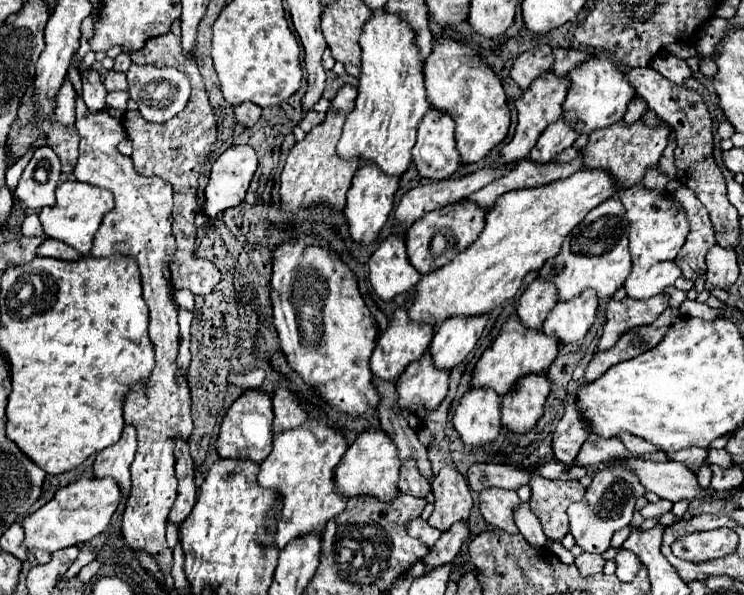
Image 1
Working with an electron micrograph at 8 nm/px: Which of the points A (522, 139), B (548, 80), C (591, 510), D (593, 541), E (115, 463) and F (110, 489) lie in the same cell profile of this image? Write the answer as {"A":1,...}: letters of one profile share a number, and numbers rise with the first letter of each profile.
{"A":1,"B":1,"C":2,"D":2,"E":3,"F":4}

